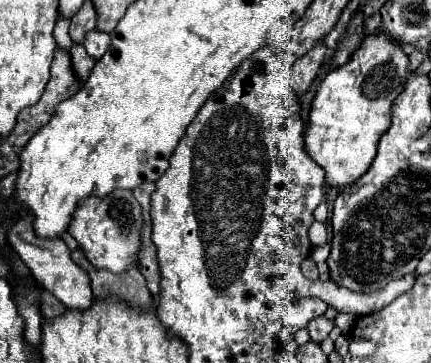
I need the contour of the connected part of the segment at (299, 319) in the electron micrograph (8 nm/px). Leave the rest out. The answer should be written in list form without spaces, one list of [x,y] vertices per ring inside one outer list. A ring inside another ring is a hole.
[[[303,297],[303,299],[297,299],[295,303],[291,303],[287,309],[285,309],[285,315],[283,315],[283,325],[295,333],[299,329],[303,329],[309,319],[313,317],[319,317],[327,311],[327,305],[321,301],[321,299],[309,299],[309,297]]]

